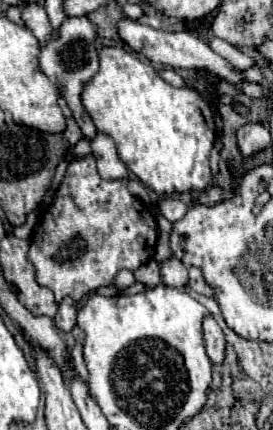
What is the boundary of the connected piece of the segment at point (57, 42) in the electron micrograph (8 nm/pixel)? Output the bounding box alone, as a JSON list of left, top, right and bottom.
[39,17,99,139]

